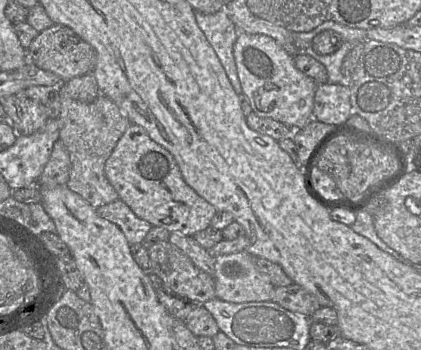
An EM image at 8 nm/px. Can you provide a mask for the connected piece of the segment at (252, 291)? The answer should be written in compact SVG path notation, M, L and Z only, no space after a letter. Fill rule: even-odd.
M247 251L215 257L215 296L232 302L273 300L275 287L259 272Z

